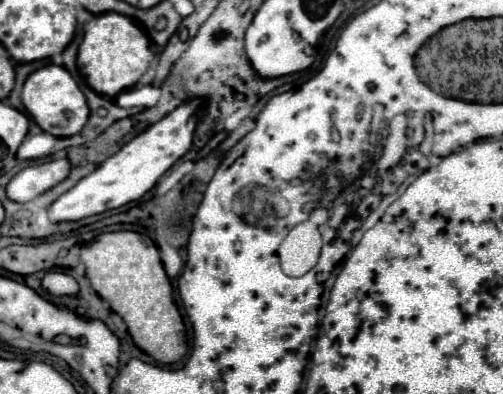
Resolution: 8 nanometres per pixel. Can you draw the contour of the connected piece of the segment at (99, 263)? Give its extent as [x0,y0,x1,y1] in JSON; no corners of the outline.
[80,230,189,364]

